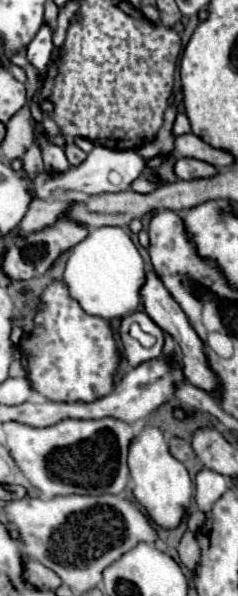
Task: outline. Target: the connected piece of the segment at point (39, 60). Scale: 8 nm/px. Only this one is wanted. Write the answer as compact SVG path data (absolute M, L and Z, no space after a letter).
M44 24L40 32L34 36L34 40L28 44L28 60L32 62L32 66L38 68L38 74L44 76L50 58L52 58L52 28Z

